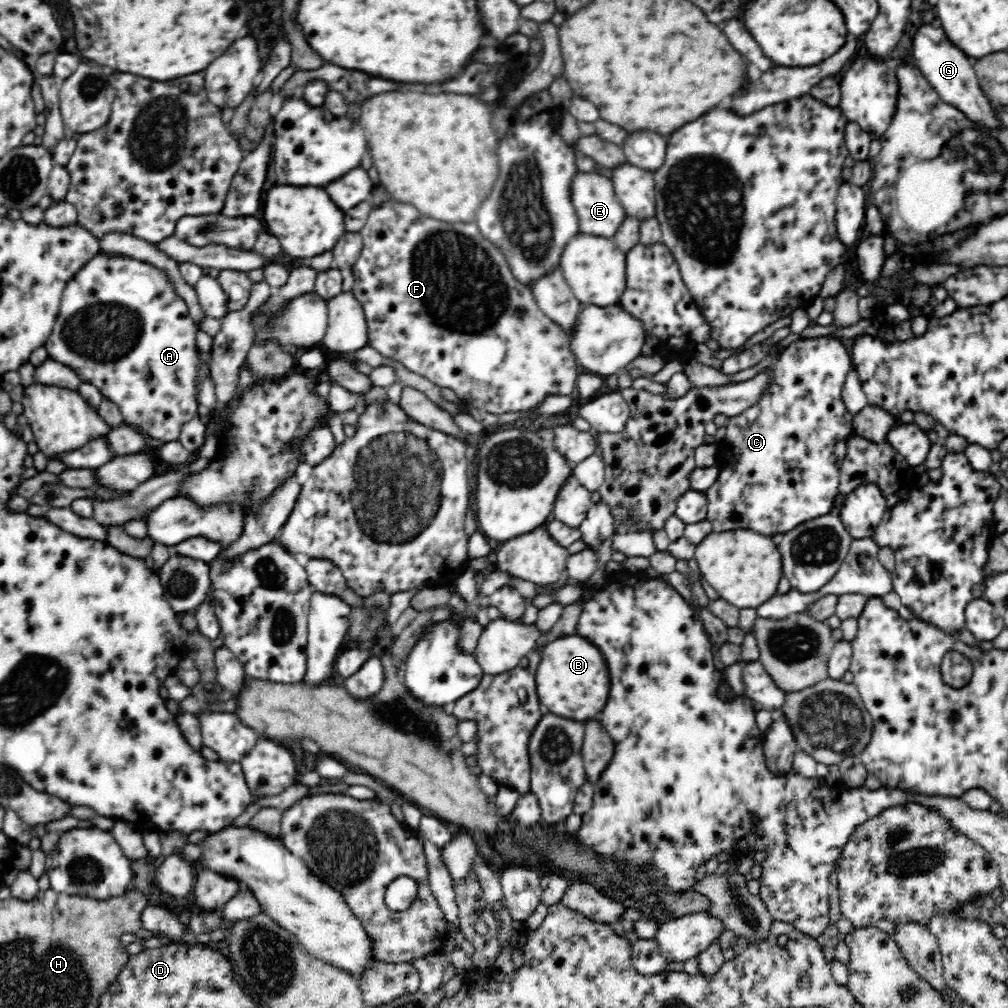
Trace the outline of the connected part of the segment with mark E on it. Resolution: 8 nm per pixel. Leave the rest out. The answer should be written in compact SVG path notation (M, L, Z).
M580 173L573 180L571 193L572 204L578 213L579 232L585 235L603 236L607 239L614 238L627 214L615 195L612 181L600 173Z

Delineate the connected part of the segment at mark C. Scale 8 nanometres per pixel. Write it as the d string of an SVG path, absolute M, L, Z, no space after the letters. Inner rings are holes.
M820 336L816 338L801 338L797 342L792 342L788 348L782 351L779 359L773 366L774 378L769 387L762 395L762 400L756 402L754 407L743 411L739 416L728 418L726 422L726 434L722 442L718 445L715 466L720 469L718 480L707 490L708 497L707 519L712 523L714 532L736 531L737 529L747 529L754 532L762 532L766 536L774 536L782 532L788 532L796 528L798 524L832 513L832 504L836 500L839 484L839 470L846 456L846 440L850 434L854 434L852 428L853 415L845 408L842 401L842 388L846 380L846 374L853 369L848 348L841 340L834 336Z

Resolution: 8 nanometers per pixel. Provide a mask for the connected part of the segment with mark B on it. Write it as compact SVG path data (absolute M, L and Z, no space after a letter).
M576 632L566 634L549 642L544 648L536 674L537 693L541 706L545 712L552 712L572 720L588 721L590 718L598 718L596 714L602 712L606 706L608 694L610 692L610 669L605 661L602 651L587 638L580 636Z

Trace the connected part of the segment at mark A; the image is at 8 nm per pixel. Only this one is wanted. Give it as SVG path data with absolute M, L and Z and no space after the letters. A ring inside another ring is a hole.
M100 250L79 269L77 274L74 274L74 277L65 287L56 322L50 338L45 344L45 350L48 358L74 369L82 383L90 383L96 386L104 396L104 399L116 404L125 424L136 426L156 440L168 442L170 440L178 440L182 426L194 417L199 417L197 414L199 403L196 395L196 392L198 392L197 386L200 385L199 370L201 364L196 343L198 330L200 329L197 324L189 316L186 302L177 294L176 287L173 286L170 278L162 269L125 254L112 254L112 252L106 253Z

